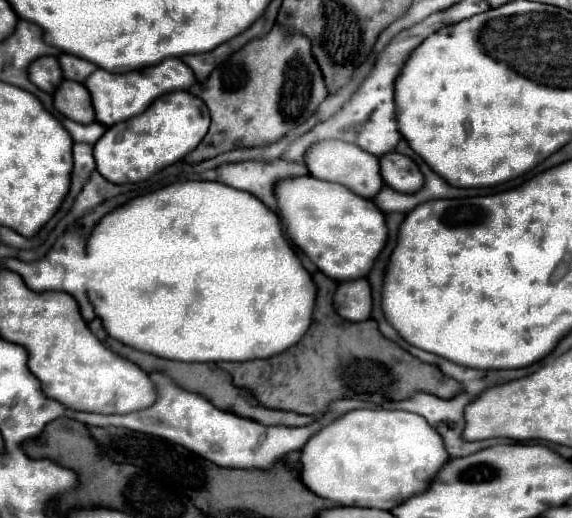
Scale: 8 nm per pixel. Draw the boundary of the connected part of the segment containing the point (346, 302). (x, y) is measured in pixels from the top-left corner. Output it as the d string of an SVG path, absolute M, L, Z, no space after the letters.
M349 280L349 284L337 284L333 294L335 312L349 322L363 322L371 314L371 288L367 280Z

